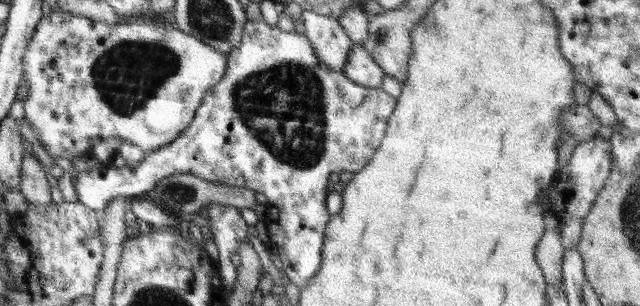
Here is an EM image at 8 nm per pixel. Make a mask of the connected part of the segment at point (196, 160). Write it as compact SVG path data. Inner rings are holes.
M262 18L254 19L254 21L247 20L243 27L240 45L234 47L228 54L224 76L205 93L198 111L194 114L194 119L191 121L190 125L180 133L180 136L170 142L170 144L148 152L140 162L133 166L125 165L117 168L112 163L101 166L97 164L94 169L81 171L77 174L76 181L73 182L78 202L82 203L82 205L86 205L86 207L90 207L90 209L93 209L95 212L101 212L114 197L128 197L132 195L141 197L141 195L146 192L152 193L152 189L154 189L158 181L174 173L191 173L196 177L204 178L218 184L246 187L255 192L263 193L269 201L268 209L264 212L266 216L264 216L263 223L267 229L271 251L280 257L284 271L290 279L290 283L302 289L310 283L314 274L320 269L325 229L331 218L326 207L327 195L329 194L327 188L328 177L330 177L331 173L340 174L344 171L357 172L366 167L366 164L372 160L376 148L378 148L378 145L382 142L382 138L384 138L387 123L390 114L394 111L396 102L396 98L384 92L382 88L369 88L358 85L350 78L347 78L343 70L333 70L330 66L320 61L318 54L314 51L310 40L308 40L305 34L297 33L296 30L283 32L282 29L278 28L278 24L268 24Z

